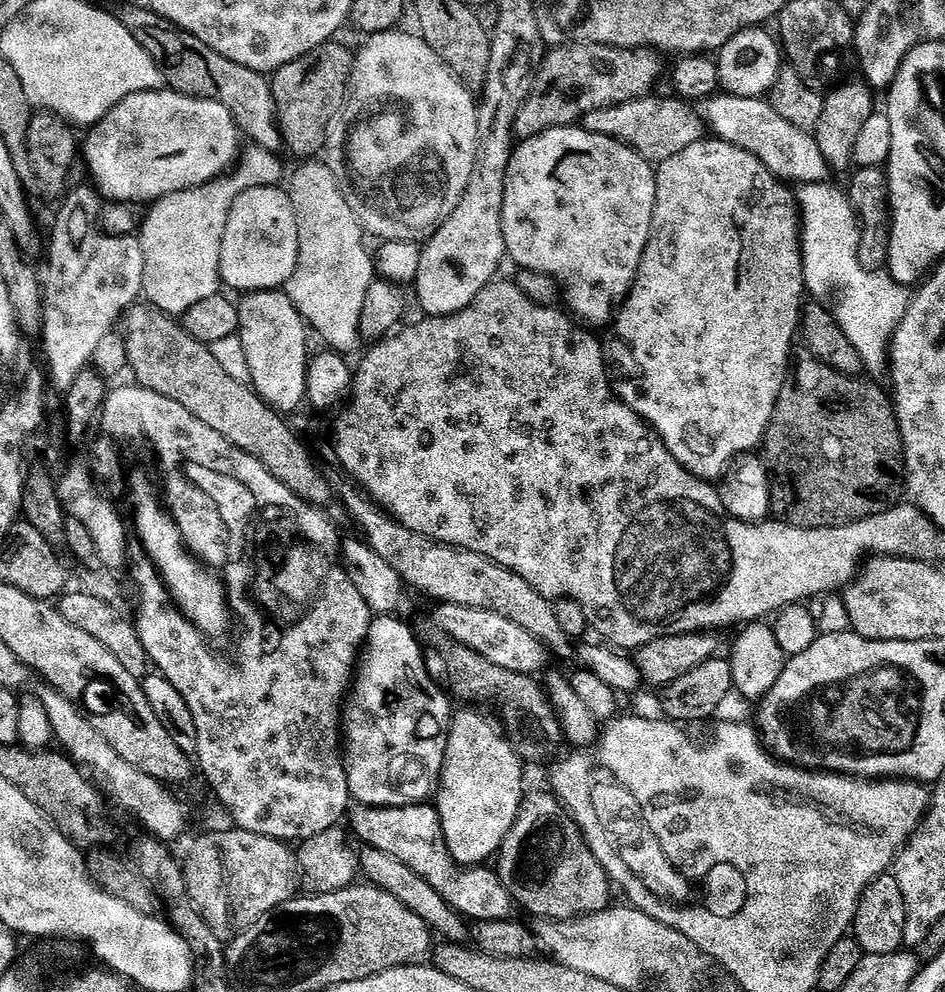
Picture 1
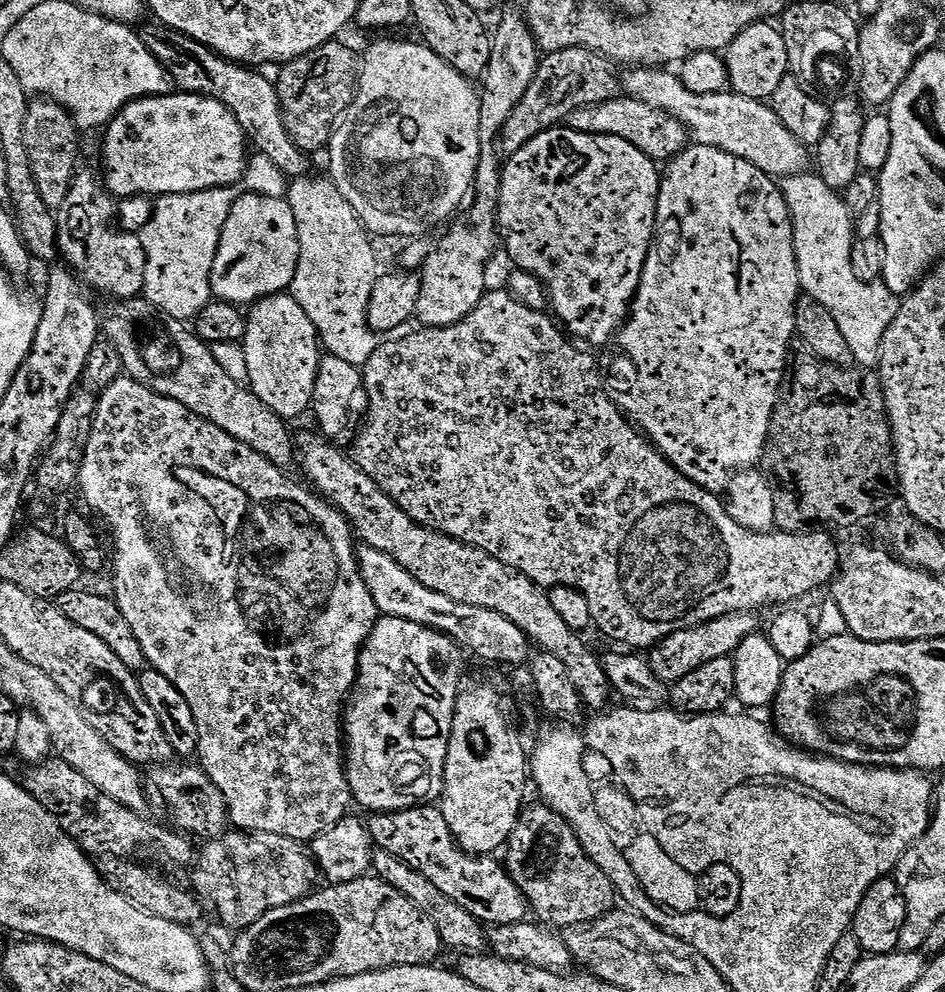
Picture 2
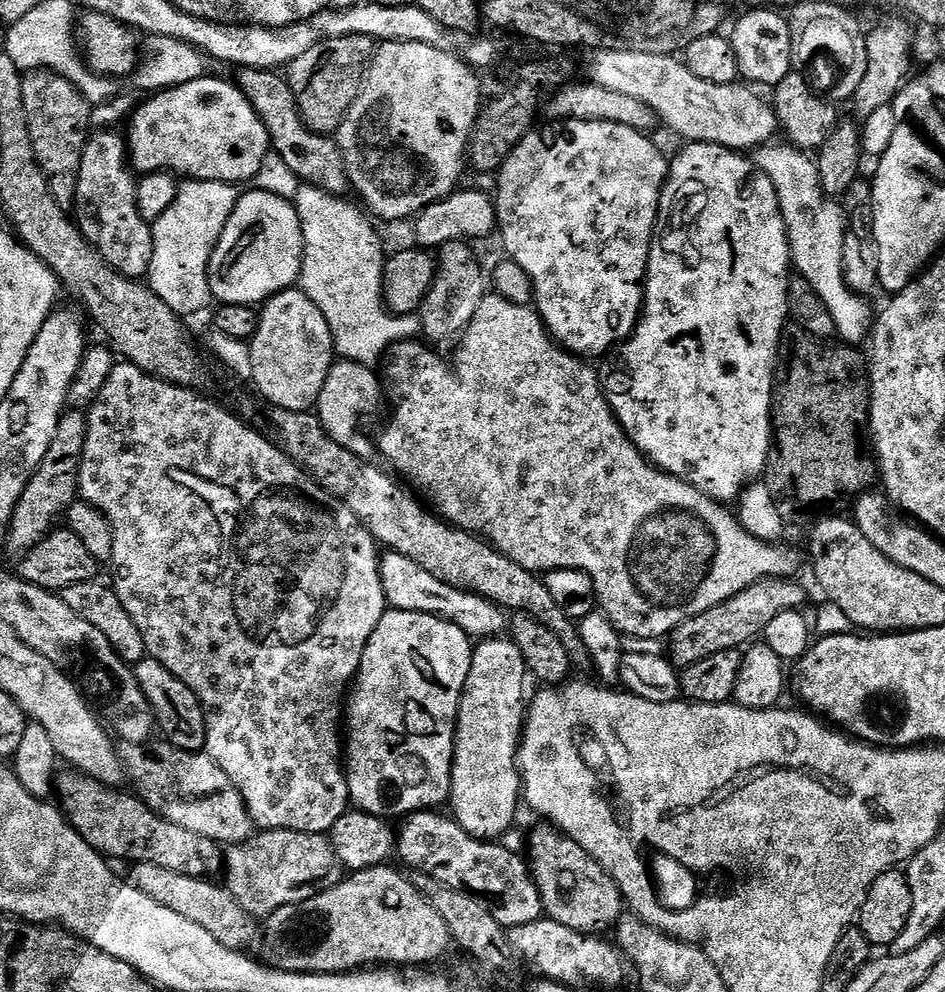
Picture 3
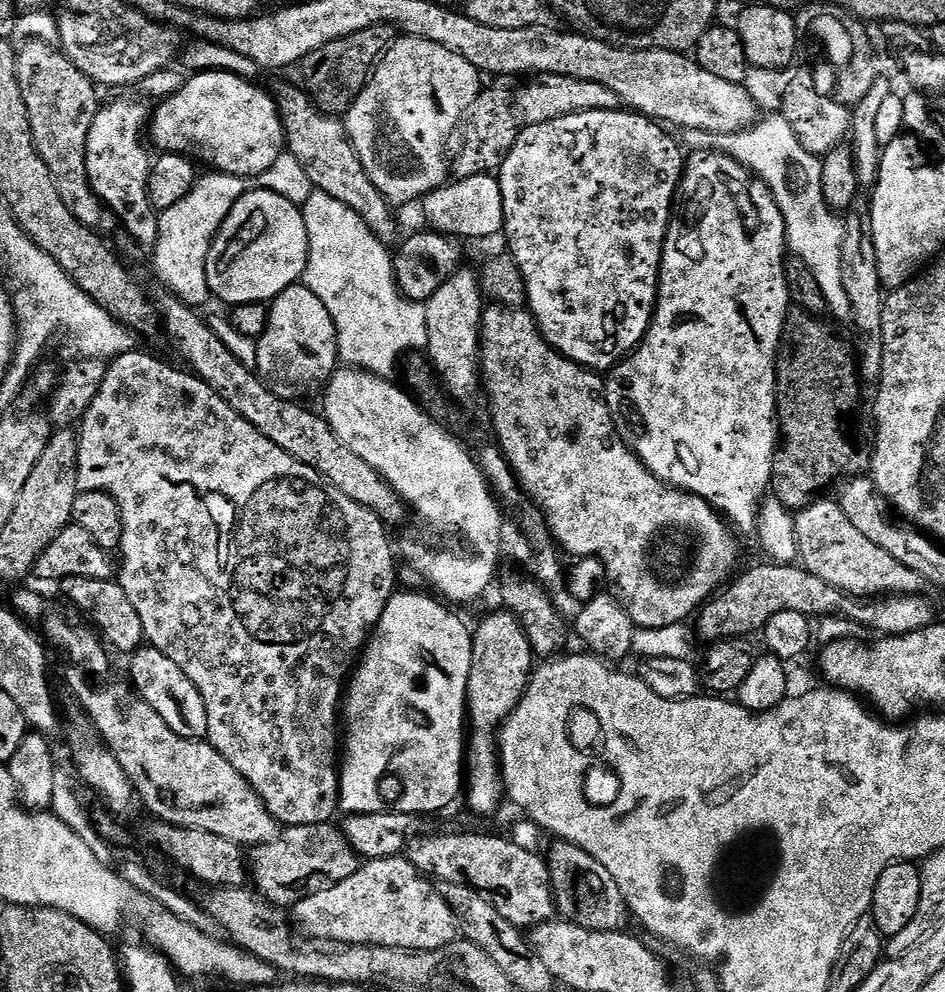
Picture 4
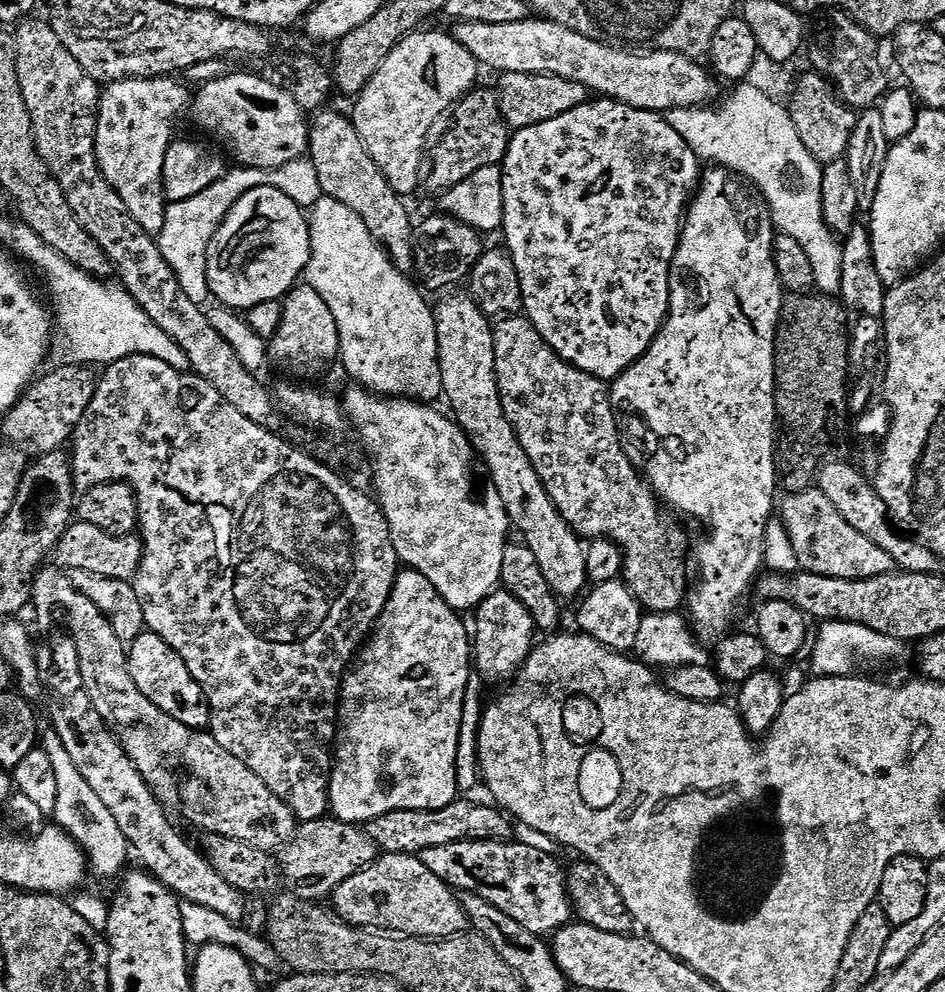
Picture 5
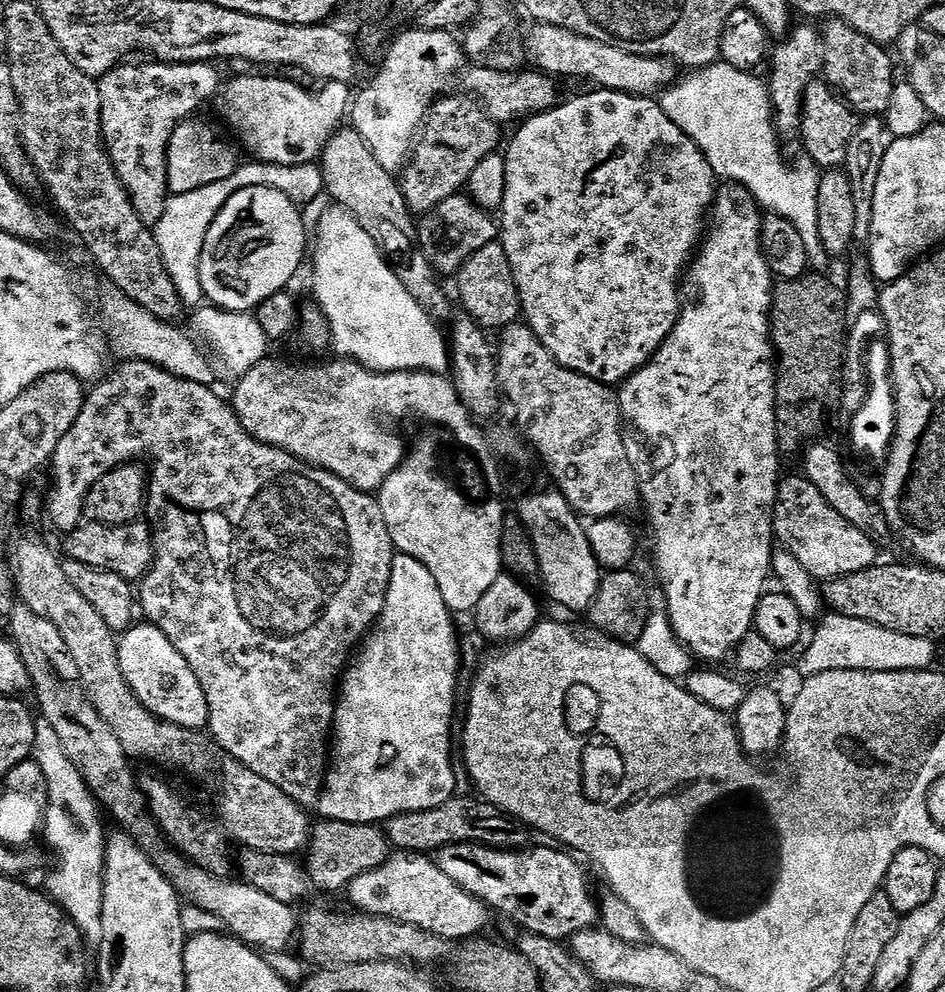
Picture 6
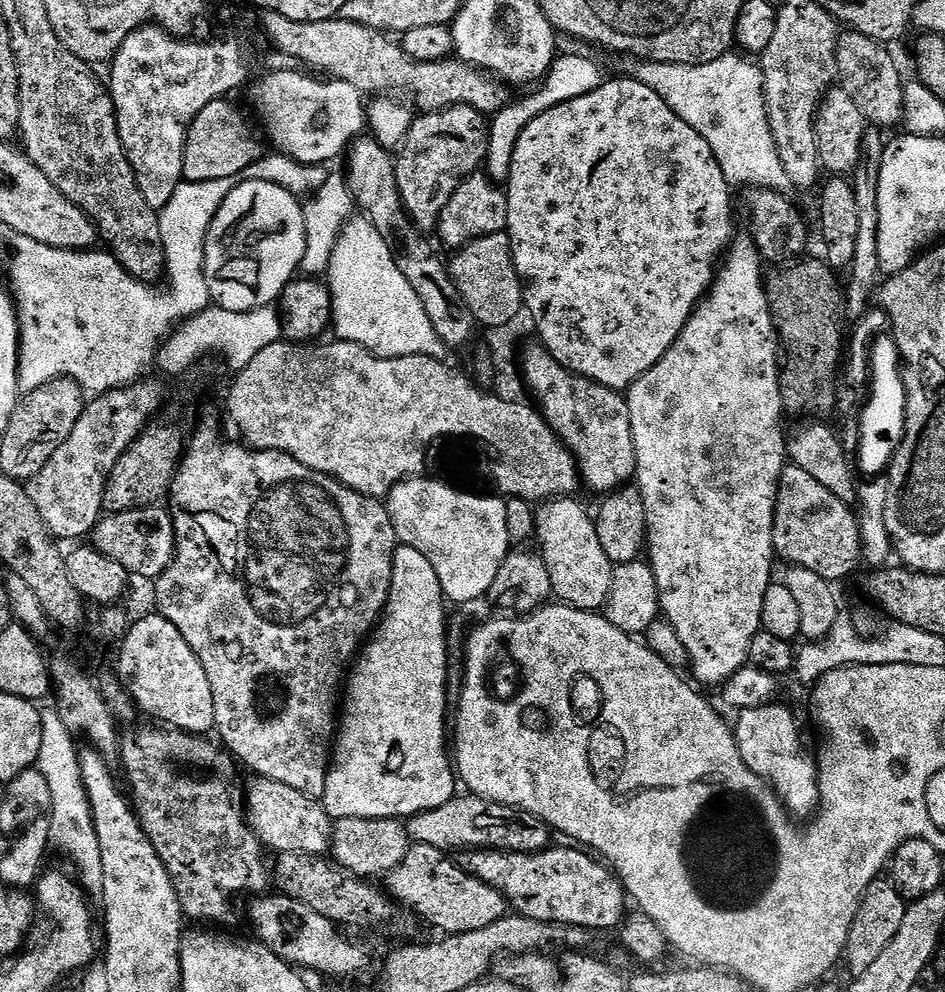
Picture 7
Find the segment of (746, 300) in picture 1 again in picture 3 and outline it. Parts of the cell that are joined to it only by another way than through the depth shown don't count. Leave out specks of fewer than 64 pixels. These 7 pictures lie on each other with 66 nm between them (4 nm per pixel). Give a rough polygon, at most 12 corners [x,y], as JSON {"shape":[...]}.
{"shape":[[747,155],[668,166],[608,405],[717,502],[765,475],[788,231]]}

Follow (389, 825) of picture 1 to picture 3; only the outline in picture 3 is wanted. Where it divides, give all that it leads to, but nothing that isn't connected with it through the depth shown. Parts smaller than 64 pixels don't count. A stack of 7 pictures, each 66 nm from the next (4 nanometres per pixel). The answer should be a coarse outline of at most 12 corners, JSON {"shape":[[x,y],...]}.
{"shape":[[436,810],[403,817],[395,855],[483,898],[505,930],[541,919],[527,859]]}

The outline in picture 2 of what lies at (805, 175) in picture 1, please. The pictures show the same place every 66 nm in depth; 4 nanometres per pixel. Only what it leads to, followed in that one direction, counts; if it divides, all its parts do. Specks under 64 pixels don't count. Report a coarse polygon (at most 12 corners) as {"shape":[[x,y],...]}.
{"shape":[[675,71],[630,73],[627,95],[773,178],[809,149],[765,101],[691,93]]}

